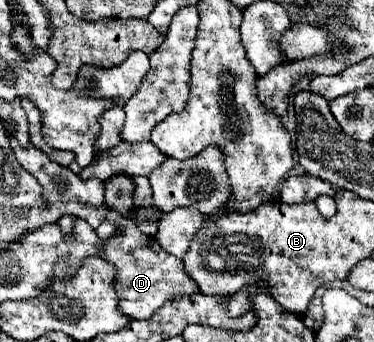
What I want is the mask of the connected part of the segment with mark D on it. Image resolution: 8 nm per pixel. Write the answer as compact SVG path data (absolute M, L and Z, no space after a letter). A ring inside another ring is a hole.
M107 209L105 219L115 225L115 233L103 243L103 247L99 247L99 257L117 269L115 293L119 295L118 308L127 317L149 319L165 301L199 291L197 283L183 271L181 259L161 251L155 239L143 235L131 217L121 217L117 211Z

